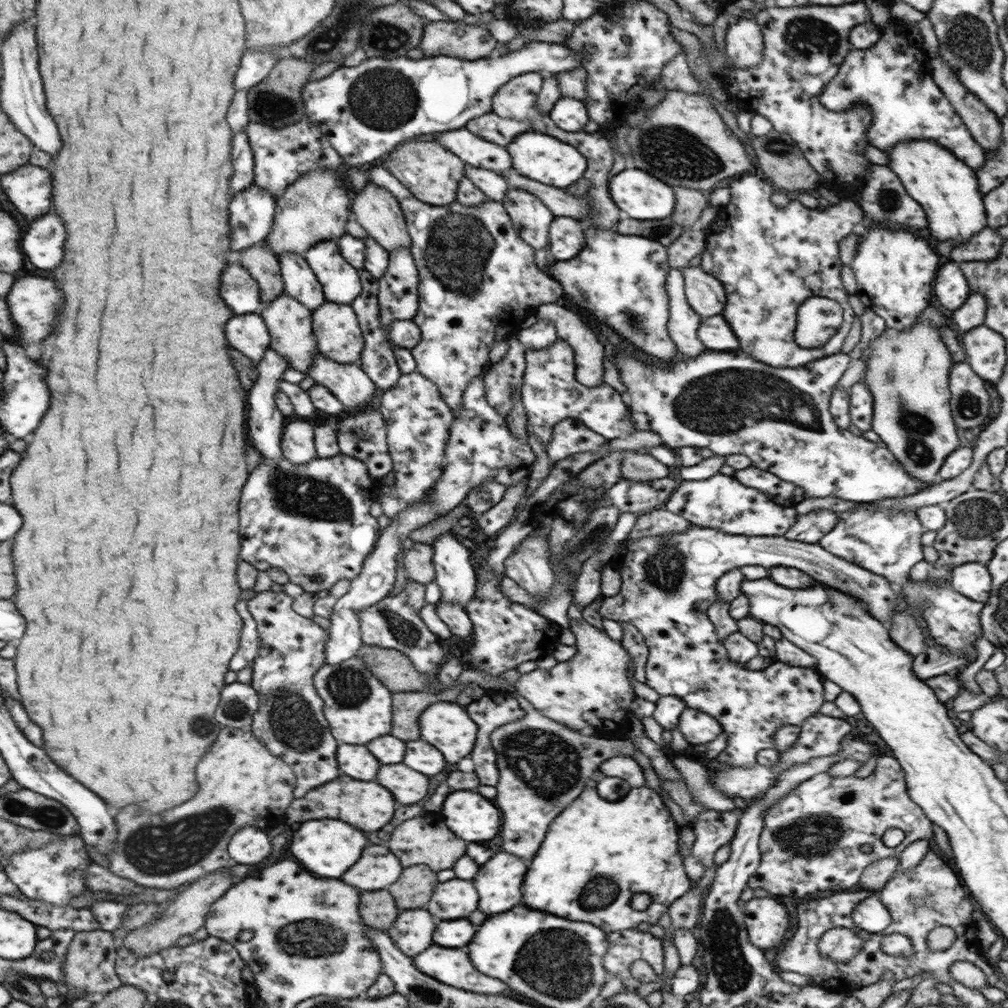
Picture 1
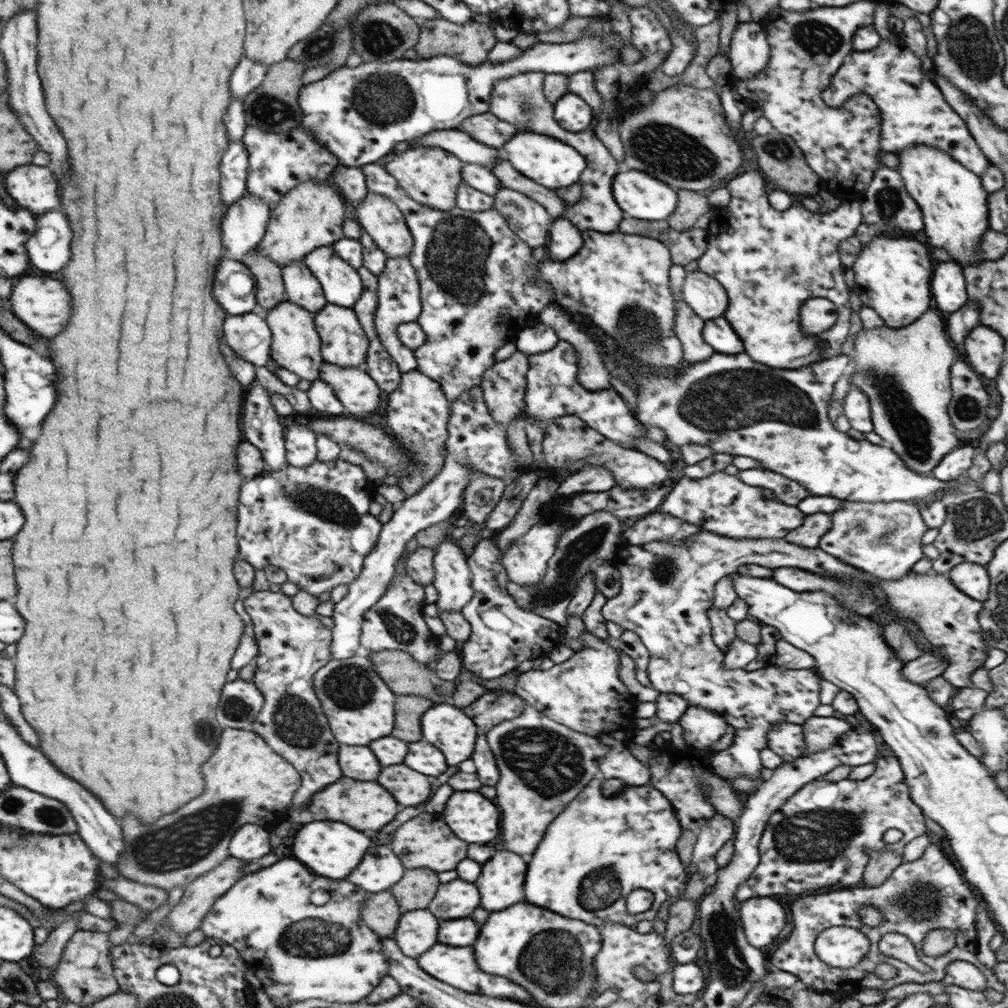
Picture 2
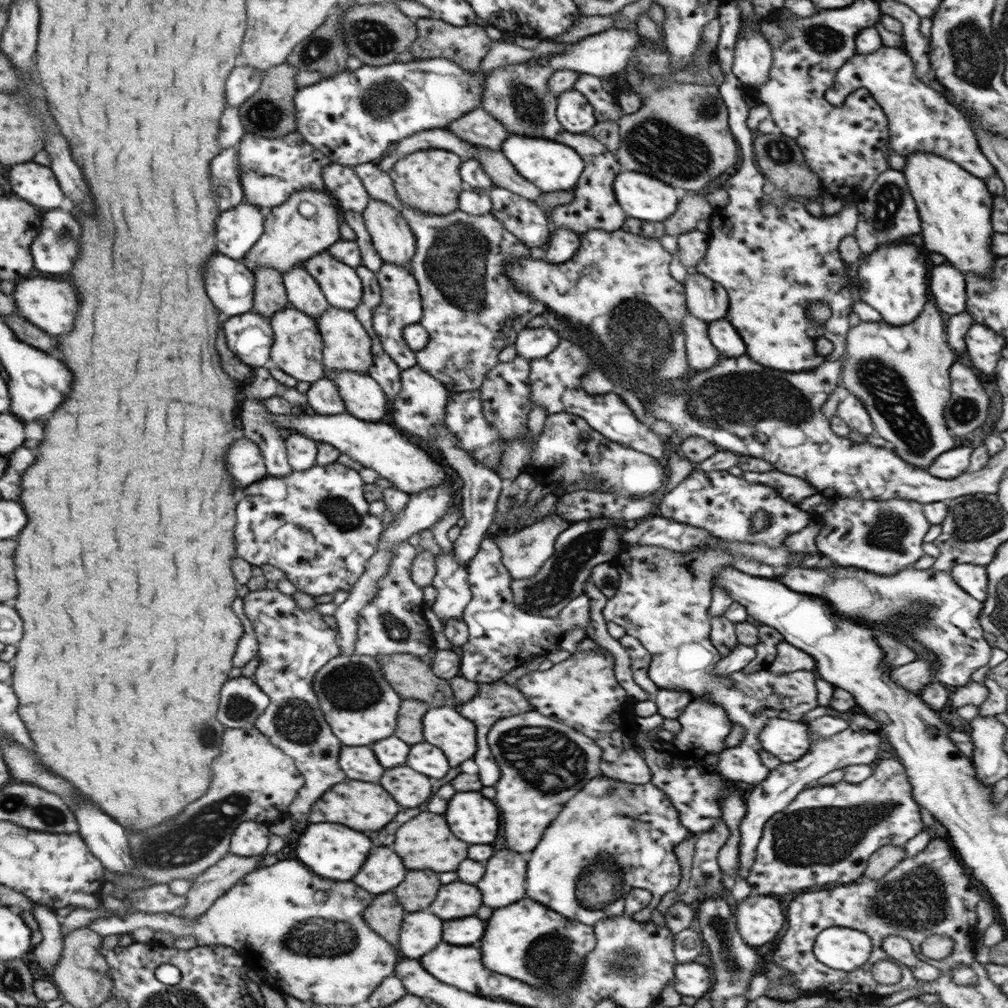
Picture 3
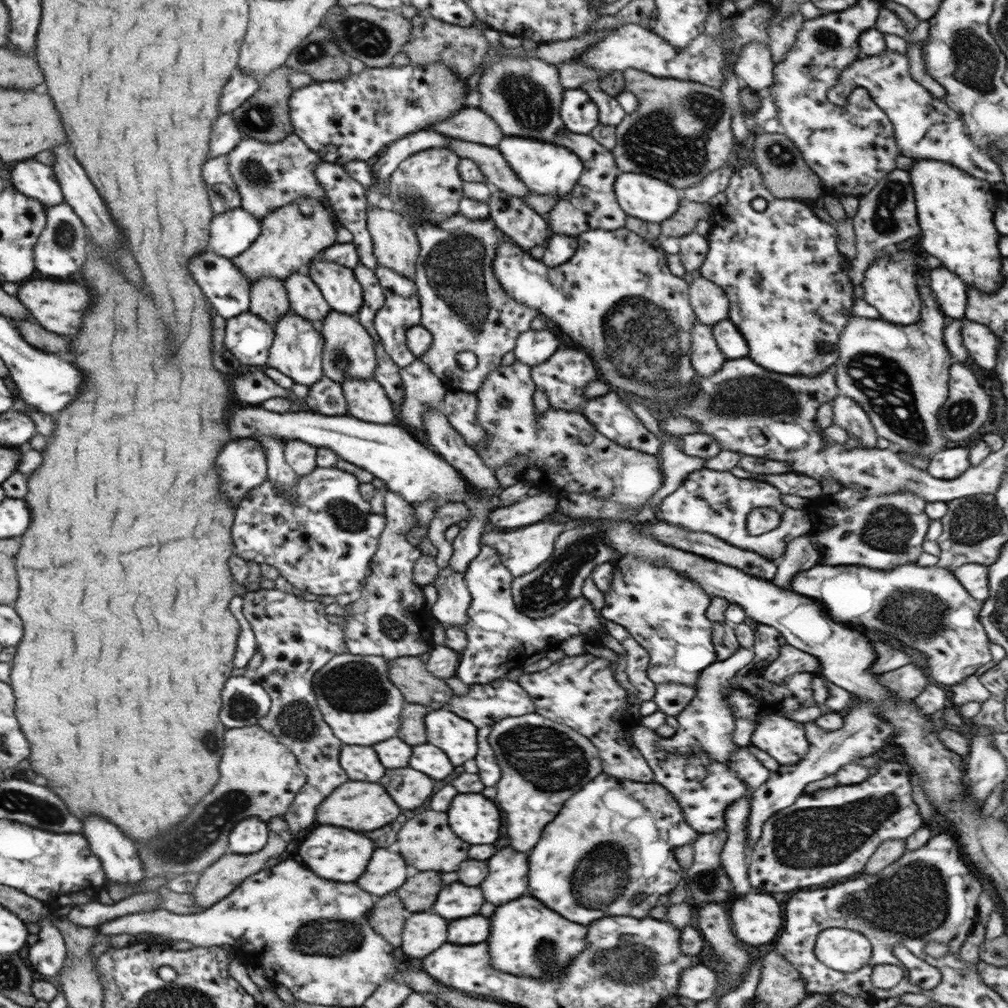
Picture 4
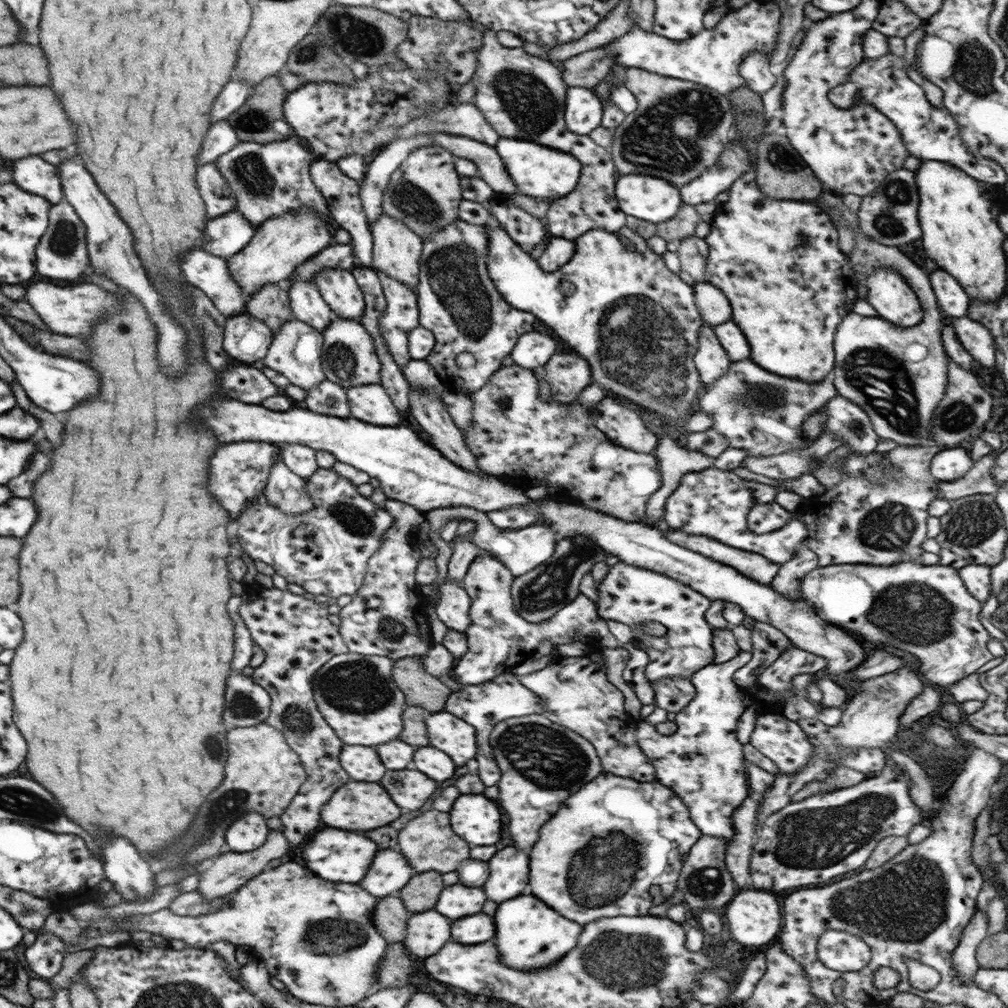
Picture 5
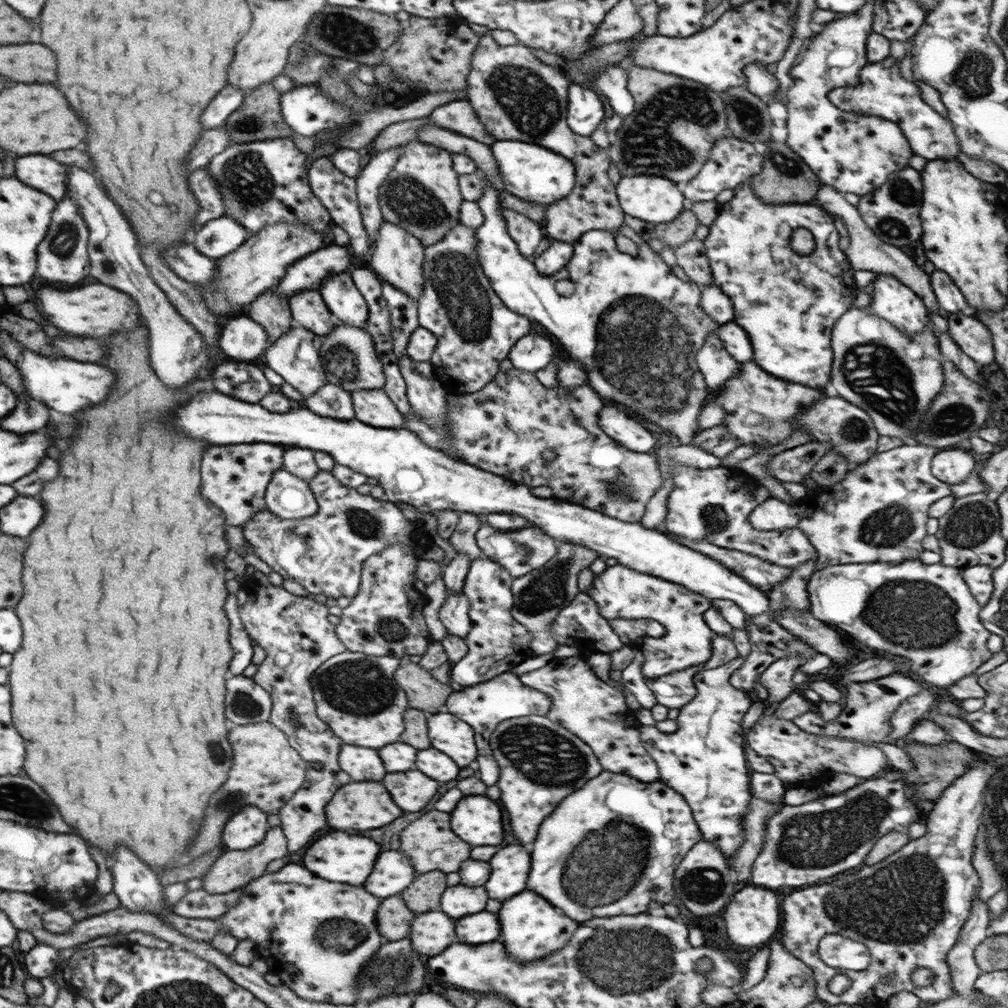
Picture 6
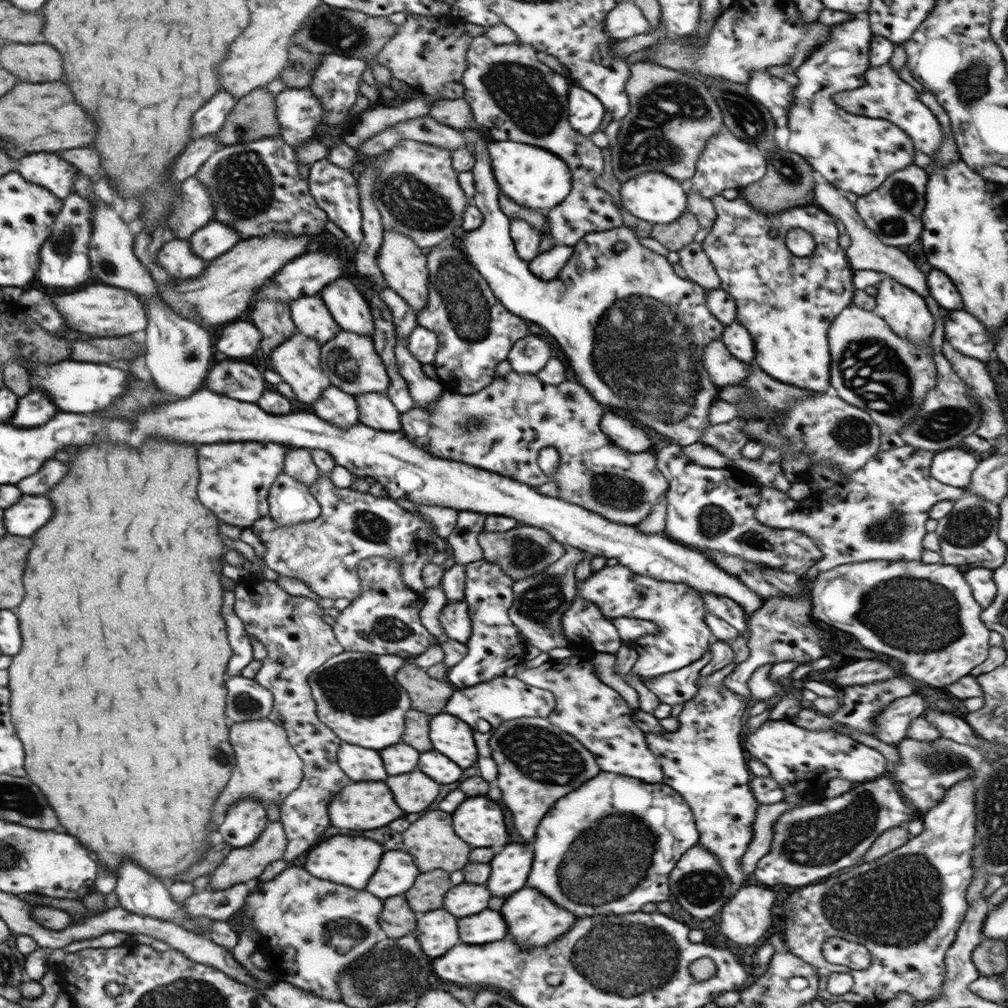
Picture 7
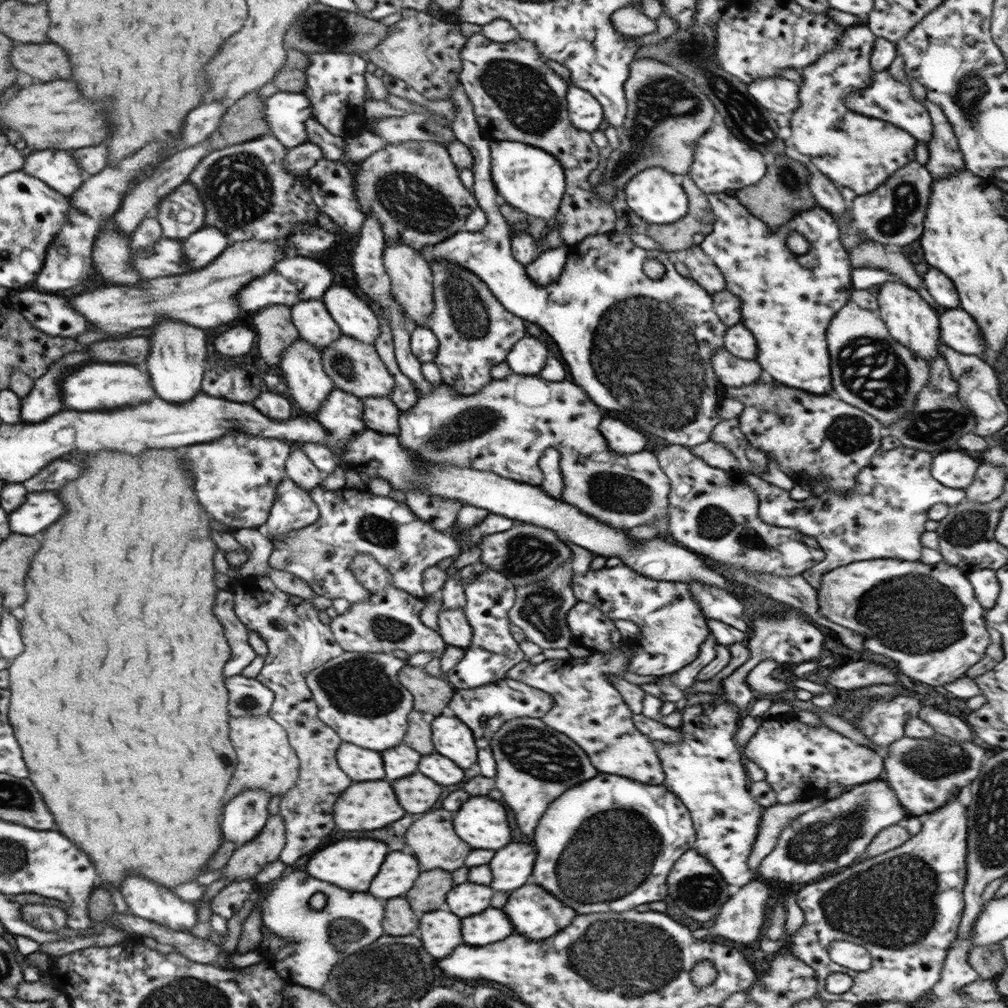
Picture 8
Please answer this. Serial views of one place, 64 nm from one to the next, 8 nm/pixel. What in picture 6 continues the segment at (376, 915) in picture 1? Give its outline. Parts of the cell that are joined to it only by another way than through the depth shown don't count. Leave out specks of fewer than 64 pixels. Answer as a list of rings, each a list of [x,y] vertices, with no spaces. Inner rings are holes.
[[[389,896],[379,902],[377,908],[377,930],[384,941],[401,940],[409,932],[409,922],[413,920],[413,912],[403,906],[399,896]]]

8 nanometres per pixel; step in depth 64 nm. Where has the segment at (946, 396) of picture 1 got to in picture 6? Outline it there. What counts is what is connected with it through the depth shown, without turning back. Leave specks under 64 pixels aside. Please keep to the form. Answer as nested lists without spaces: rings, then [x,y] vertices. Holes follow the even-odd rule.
[[[821,182],[819,190],[815,192],[813,202],[828,214],[831,214],[842,231],[849,237],[849,246],[843,252],[851,268],[853,270],[867,270],[876,274],[883,273],[895,277],[895,279],[909,287],[921,299],[921,302],[925,304],[928,316],[931,316],[929,310],[938,308],[938,304],[931,290],[928,274],[923,271],[921,266],[915,265],[907,254],[903,253],[898,247],[881,242],[873,232],[870,232],[869,227],[859,216],[857,209],[849,204],[843,196],[844,193],[837,192],[837,190]],[[851,306],[835,320],[831,330],[831,384],[837,397],[866,412],[878,436],[914,444],[911,439],[912,432],[918,430],[917,422],[924,418],[944,384],[942,355],[931,322],[917,334],[907,335],[886,320]]]

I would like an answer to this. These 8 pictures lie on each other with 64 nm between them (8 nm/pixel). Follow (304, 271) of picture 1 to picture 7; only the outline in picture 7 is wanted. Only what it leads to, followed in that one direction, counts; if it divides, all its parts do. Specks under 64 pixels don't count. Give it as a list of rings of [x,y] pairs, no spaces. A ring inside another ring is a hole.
[[[320,295],[301,296],[289,302],[288,306],[296,330],[319,344],[331,340],[341,331]]]

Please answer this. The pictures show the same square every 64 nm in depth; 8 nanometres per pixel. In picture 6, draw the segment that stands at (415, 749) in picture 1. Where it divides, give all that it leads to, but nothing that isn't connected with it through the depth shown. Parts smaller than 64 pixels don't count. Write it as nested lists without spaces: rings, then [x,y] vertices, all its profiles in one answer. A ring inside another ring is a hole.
[[[435,748],[419,750],[415,754],[415,768],[437,782],[453,780],[459,772],[459,768],[453,764],[453,760],[449,760],[445,754],[437,752]]]

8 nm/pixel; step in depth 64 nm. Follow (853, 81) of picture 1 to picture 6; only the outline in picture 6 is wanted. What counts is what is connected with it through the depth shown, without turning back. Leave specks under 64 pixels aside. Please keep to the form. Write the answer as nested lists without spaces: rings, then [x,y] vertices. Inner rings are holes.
[[[887,56],[877,63],[865,63],[857,73],[857,80],[856,85],[831,89],[827,95],[831,104],[845,112],[859,111],[859,113],[879,116],[897,124],[909,144],[912,155],[921,156],[925,161],[959,162],[971,176],[989,184],[1003,185],[1007,180],[1007,176],[997,165],[973,160],[960,150],[949,119],[945,119],[925,104],[919,87],[901,77],[897,59]]]

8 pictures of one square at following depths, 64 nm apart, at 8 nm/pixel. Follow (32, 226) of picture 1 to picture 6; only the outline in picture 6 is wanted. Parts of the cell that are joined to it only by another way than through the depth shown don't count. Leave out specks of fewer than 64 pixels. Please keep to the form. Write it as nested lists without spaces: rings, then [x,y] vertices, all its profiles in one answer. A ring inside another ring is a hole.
[[[65,196],[57,202],[56,210],[52,212],[51,226],[44,236],[37,255],[37,278],[39,282],[51,286],[66,288],[81,282],[89,274],[89,260],[86,250],[88,230],[83,218],[77,212],[79,208]]]

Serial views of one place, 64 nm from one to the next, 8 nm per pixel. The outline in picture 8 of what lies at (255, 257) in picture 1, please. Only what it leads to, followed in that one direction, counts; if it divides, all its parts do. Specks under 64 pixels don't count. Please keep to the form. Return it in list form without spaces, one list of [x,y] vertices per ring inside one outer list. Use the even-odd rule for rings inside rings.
[[[284,304],[265,305],[254,312],[251,320],[257,334],[259,356],[268,367],[277,370],[281,352],[298,338],[289,307]]]

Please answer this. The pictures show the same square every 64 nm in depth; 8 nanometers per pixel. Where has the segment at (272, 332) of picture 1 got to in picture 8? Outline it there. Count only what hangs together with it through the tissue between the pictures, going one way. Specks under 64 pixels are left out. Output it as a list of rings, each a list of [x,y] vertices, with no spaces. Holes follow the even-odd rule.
[[[297,338],[287,349],[283,349],[276,366],[276,371],[280,374],[279,378],[286,385],[287,393],[298,406],[300,413],[314,416],[317,407],[321,407],[321,402],[325,402],[325,396],[334,388],[331,380],[322,370],[320,352],[311,343]]]

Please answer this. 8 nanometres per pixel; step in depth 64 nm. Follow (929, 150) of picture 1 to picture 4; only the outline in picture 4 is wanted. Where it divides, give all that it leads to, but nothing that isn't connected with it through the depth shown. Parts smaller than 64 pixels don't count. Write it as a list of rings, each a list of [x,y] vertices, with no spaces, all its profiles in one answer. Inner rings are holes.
[[[913,159],[909,172],[909,182],[915,198],[916,219],[920,228],[920,246],[925,255],[930,254],[940,260],[940,266],[955,273],[961,282],[975,285],[983,293],[997,291],[1001,287],[1001,256],[997,250],[1000,234],[993,226],[993,213],[1001,193],[991,189],[991,184],[969,176],[952,164],[939,160]]]

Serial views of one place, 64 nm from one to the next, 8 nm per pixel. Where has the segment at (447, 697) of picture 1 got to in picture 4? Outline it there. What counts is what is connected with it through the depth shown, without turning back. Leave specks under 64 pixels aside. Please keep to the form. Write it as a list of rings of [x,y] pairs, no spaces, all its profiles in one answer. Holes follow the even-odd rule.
[[[409,702],[403,704],[401,714],[399,714],[397,736],[405,744],[415,746],[415,744],[423,744],[425,742],[423,719],[427,712],[429,712],[429,708],[421,704],[409,704]]]

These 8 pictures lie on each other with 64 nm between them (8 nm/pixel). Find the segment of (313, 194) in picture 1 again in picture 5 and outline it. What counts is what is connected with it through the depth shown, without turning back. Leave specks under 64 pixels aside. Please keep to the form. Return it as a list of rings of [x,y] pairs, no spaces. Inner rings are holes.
[[[309,207],[285,211],[256,227],[256,234],[251,242],[235,255],[228,256],[228,269],[245,298],[248,298],[256,294],[257,288],[265,283],[285,283],[293,274],[293,268],[299,267],[322,248],[331,245],[331,240],[325,220],[321,221],[319,215],[309,211]]]

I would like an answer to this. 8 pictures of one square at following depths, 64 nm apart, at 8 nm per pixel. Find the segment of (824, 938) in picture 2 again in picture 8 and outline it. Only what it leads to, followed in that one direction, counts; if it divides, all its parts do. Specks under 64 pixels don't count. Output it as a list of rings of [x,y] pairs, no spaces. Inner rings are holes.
[[[834,940],[829,943],[827,952],[831,961],[848,970],[863,972],[870,968],[871,957],[868,950],[861,945]]]

